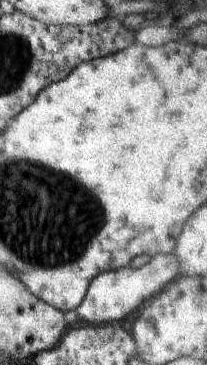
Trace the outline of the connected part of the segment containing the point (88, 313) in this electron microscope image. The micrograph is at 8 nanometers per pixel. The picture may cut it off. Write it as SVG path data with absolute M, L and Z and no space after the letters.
M172 252L155 255L149 263L139 269L132 269L128 266L116 271L105 272L93 279L89 285L89 293L76 310L78 318L91 324L111 323L111 321L129 318L139 305L144 305L149 299L157 296L169 283L179 277L179 269L177 256Z

